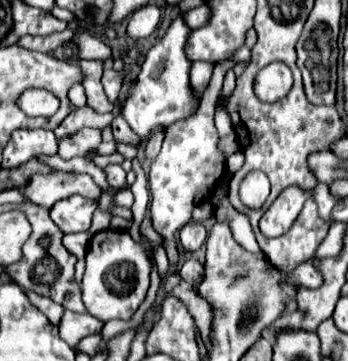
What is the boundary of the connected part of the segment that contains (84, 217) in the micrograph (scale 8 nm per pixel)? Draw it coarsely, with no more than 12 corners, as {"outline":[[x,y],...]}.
{"outline":[[83,196],[55,202],[49,216],[65,234],[91,226],[97,202]]}

